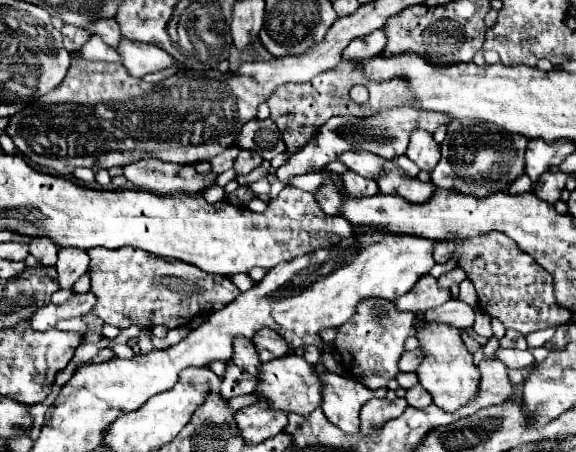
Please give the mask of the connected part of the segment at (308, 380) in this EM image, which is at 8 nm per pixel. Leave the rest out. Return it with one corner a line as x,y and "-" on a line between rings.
289,354
271,362
265,362
259,374
259,386
257,392
263,394
269,402
271,408
281,408
287,412
295,412
295,414
309,414
311,410
315,410
317,406
321,406
323,402
323,380
317,374
315,366
309,364
303,356
299,354

